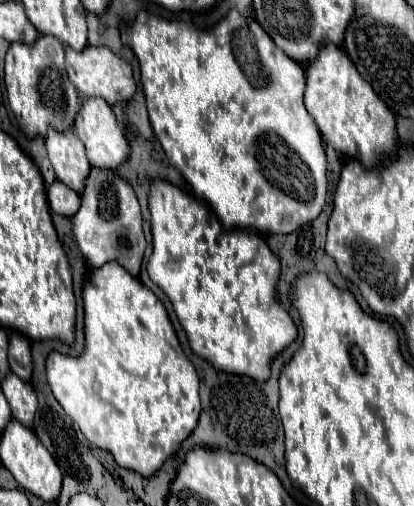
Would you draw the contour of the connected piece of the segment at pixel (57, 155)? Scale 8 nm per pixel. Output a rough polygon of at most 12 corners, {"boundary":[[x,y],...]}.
{"boundary":[[50,131],[58,181],[82,195],[90,163],[72,131]]}

